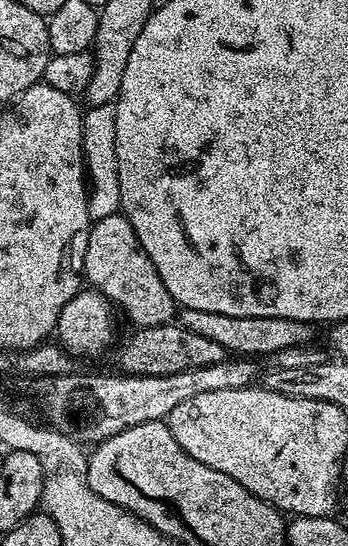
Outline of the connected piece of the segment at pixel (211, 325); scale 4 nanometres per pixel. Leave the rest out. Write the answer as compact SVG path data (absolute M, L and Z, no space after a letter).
M184 308L179 314L181 327L191 329L214 342L219 342L229 354L250 358L267 358L276 351L288 347L312 345L318 329L306 320L295 318L259 318L258 316L236 316L235 314L211 314L211 310L191 310Z

